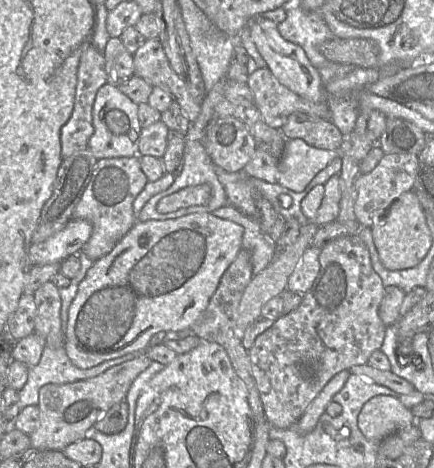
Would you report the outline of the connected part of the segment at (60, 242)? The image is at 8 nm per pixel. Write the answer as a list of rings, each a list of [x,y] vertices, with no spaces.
[[[71,219],[61,231],[41,243],[30,245],[29,253],[33,265],[61,263],[69,256],[78,254],[89,240],[91,233],[90,222]]]

